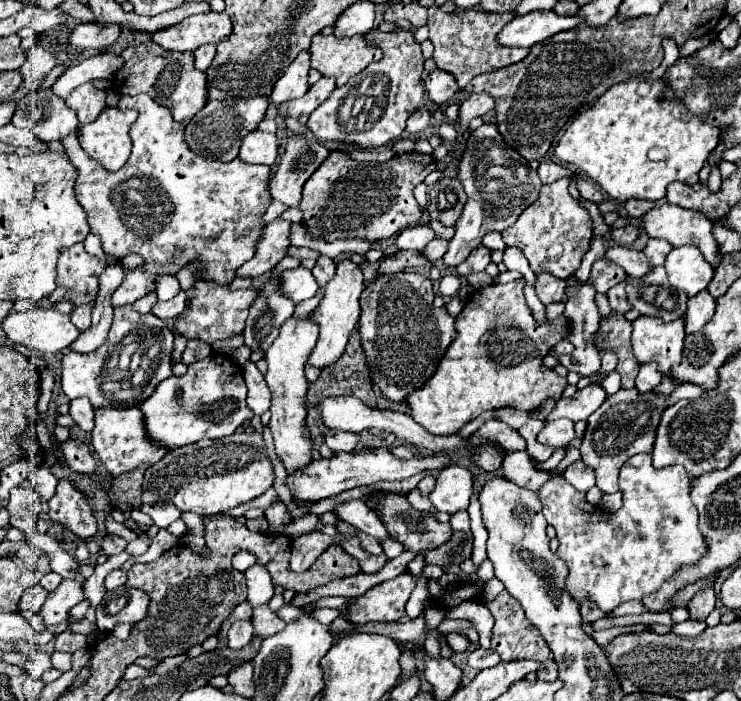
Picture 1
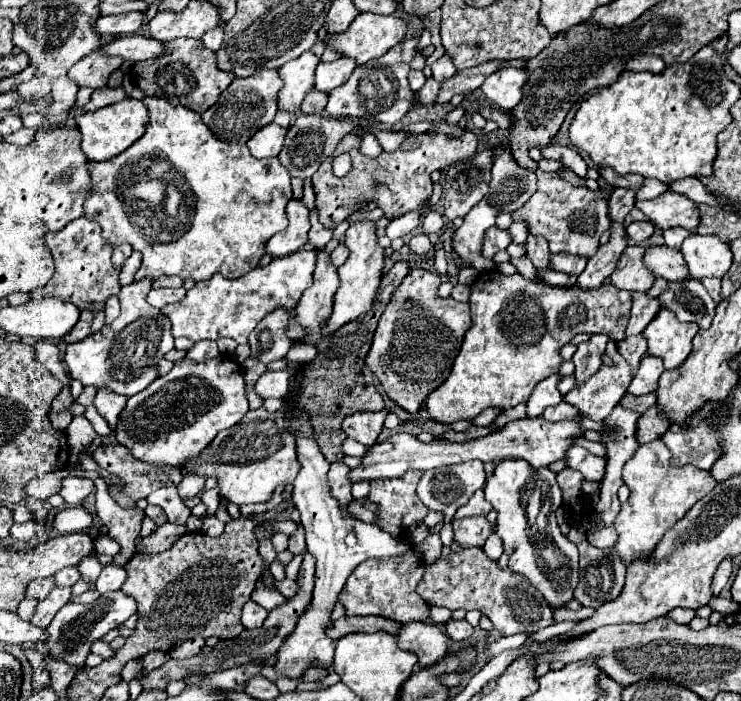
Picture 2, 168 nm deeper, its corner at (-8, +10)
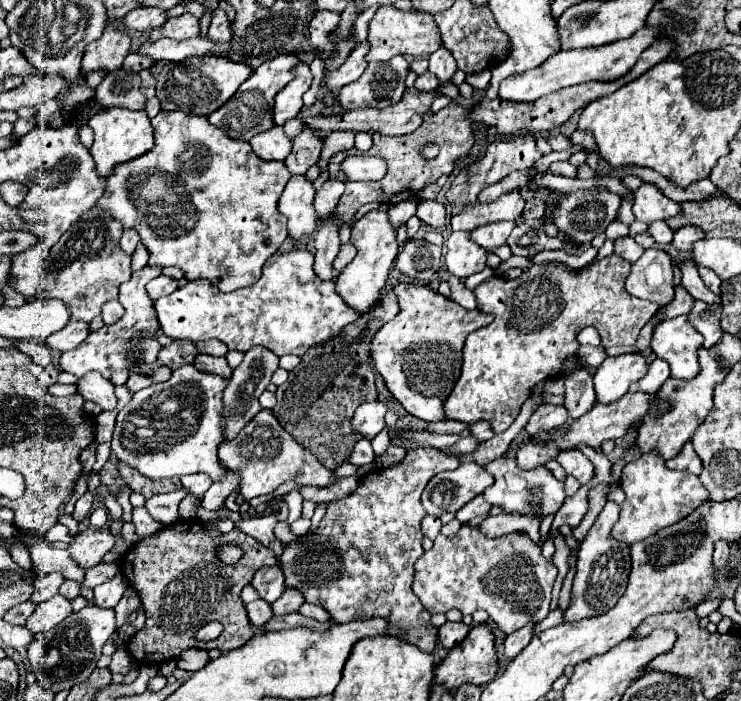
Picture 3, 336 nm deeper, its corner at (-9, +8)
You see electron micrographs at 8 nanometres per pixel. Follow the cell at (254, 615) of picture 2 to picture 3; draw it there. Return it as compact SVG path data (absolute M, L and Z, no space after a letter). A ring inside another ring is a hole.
M255 600L255 602L247 604L247 616L249 616L249 622L251 622L255 628L259 628L259 626L263 626L265 622L269 622L273 614L271 614L269 602L265 602L265 600Z

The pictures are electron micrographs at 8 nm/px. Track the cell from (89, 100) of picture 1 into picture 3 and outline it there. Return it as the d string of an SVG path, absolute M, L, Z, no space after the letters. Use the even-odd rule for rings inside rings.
M109 24L103 30L103 36L91 44L87 44L83 62L81 62L81 74L83 78L91 72L105 70L105 72L115 72L121 68L125 56L129 54L131 38L125 34L123 28Z

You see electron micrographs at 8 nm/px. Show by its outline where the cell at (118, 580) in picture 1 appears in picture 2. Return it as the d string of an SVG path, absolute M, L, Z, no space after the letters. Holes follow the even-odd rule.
M108 564L102 568L98 580L96 580L96 590L100 594L106 594L106 592L112 592L112 590L120 590L120 586L124 584L126 580L126 570L120 568L120 566L114 566L114 564Z

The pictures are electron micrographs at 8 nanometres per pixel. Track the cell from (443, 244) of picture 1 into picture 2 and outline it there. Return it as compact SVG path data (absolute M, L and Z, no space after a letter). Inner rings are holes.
M416 234L412 240L410 240L410 250L414 252L414 254L418 254L418 256L424 256L424 254L428 254L428 250L432 248L432 242L428 240L428 236L426 234Z

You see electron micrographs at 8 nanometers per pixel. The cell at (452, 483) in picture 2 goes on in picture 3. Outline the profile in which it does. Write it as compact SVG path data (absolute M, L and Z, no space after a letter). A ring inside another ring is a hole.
M465 462L455 470L439 472L429 480L421 494L421 506L431 516L441 516L445 512L457 512L487 486L491 486L493 476L477 462ZM433 492L441 494L441 504L433 502Z

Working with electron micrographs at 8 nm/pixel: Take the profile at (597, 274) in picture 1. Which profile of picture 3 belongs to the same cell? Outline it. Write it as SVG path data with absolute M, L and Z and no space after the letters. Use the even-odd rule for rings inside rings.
M655 248L645 250L643 256L633 262L631 272L625 280L625 290L641 300L649 300L659 306L669 304L675 294L669 254Z

